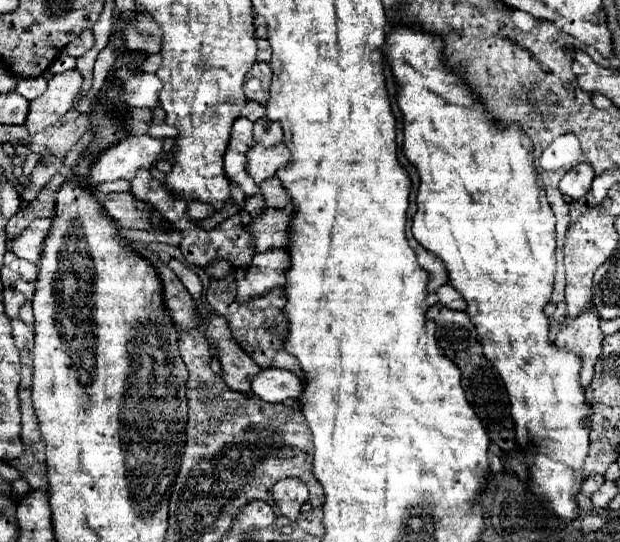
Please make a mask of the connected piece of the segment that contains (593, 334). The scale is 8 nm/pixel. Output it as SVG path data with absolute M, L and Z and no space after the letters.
M593 311L581 313L577 319L561 327L555 337L555 347L583 355L583 363L595 363L601 353L603 335L599 329L599 315Z

